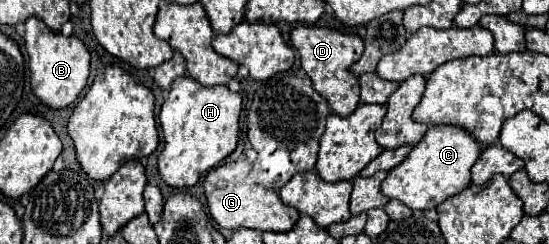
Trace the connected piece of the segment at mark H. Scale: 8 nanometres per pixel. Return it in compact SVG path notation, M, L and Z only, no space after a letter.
M179 77L169 89L169 95L159 111L159 123L165 137L165 147L159 155L159 175L169 187L193 187L199 177L217 167L225 157L229 157L237 147L237 135L239 135L239 115L241 115L241 95L231 93L225 85L217 87L203 87L191 77Z

